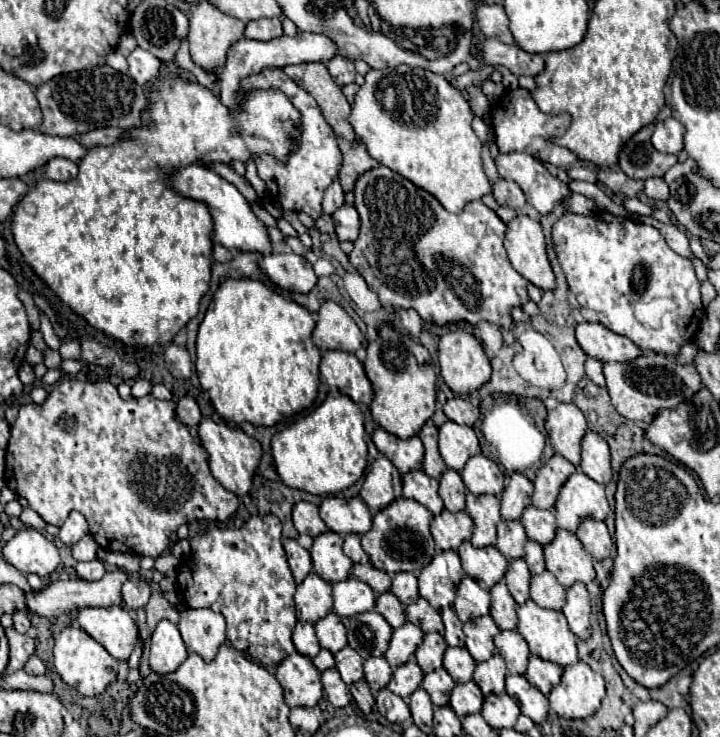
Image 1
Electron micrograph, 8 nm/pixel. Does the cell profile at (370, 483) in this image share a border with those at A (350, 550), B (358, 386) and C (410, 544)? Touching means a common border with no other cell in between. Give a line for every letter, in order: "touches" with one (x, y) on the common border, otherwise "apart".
A: apart
B: apart
C: touches (387, 504)

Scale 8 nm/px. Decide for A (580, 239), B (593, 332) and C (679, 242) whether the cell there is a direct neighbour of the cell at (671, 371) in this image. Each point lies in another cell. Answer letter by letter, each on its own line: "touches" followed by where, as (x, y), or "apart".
A: touches (659, 353)
B: touches (625, 362)
C: apart

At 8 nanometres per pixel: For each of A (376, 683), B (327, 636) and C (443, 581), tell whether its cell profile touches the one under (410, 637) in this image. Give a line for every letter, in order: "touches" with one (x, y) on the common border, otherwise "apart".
A: touches (388, 663)
B: apart
C: apart

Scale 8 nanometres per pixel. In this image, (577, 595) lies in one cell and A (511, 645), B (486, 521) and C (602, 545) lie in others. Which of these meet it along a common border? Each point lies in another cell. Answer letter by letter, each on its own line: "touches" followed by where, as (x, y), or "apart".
A: apart
B: apart
C: apart

